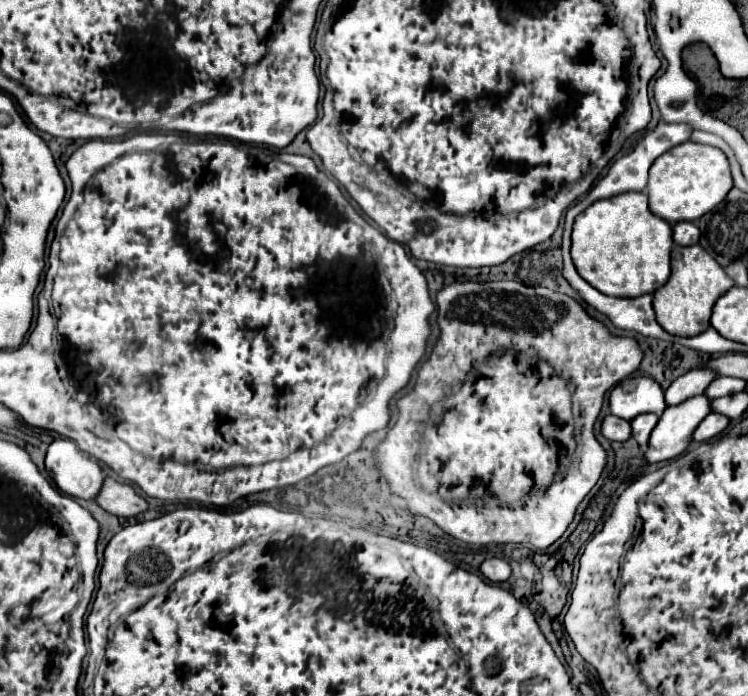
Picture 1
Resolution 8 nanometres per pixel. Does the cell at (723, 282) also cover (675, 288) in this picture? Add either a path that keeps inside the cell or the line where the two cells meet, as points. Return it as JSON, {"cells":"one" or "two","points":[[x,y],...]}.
{"cells":"one","points":[[698,307],[679,298]]}

